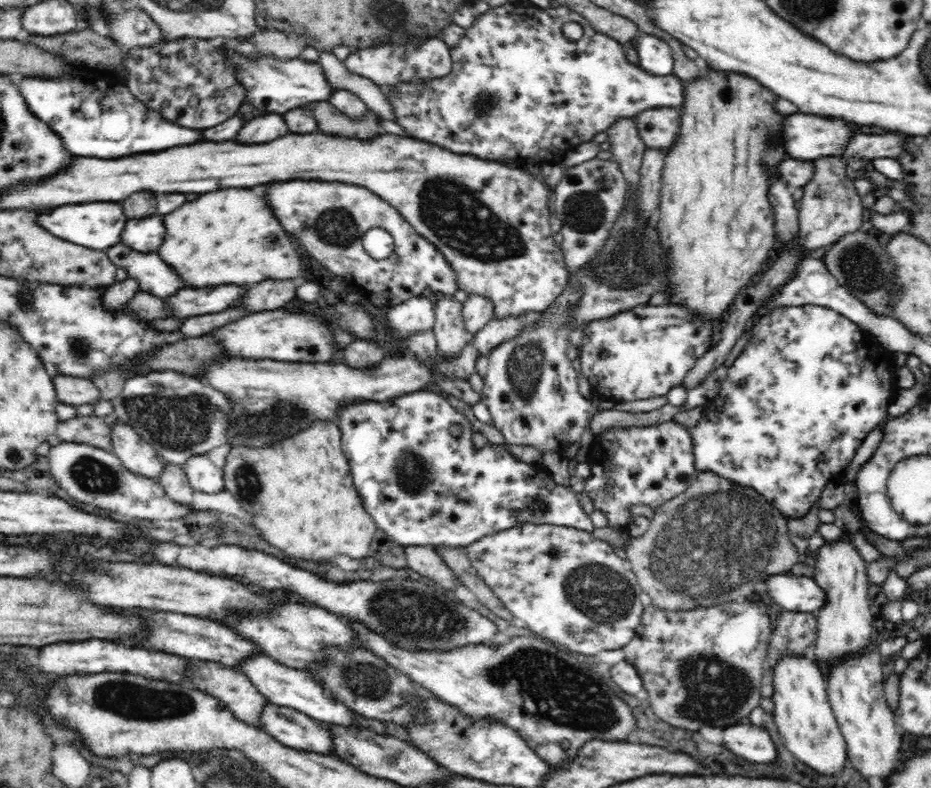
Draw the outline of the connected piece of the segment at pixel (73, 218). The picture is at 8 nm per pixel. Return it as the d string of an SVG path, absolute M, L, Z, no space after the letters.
M92 202L92 204L68 204L56 208L52 214L38 214L36 220L50 234L59 239L94 250L105 251L112 244L121 242L124 224L129 218L124 214L120 204L106 204L106 202Z

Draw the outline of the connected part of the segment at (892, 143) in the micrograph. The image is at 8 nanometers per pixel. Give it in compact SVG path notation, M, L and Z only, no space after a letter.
M854 125L851 142L840 158L899 158L904 152L906 138L907 135L894 131L886 131L883 135L862 133L859 126Z

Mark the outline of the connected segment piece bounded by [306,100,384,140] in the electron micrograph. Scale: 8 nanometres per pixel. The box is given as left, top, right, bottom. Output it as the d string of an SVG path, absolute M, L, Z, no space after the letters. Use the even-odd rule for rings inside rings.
M330 101L313 102L306 105L312 111L318 131L326 135L338 135L356 139L373 139L383 132L379 127L379 117L368 110L362 118L350 118L342 114Z

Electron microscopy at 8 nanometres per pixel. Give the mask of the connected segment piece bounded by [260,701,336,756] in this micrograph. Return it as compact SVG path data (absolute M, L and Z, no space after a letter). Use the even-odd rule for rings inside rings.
M267 701L260 724L268 734L290 748L335 756L330 731L307 714Z

